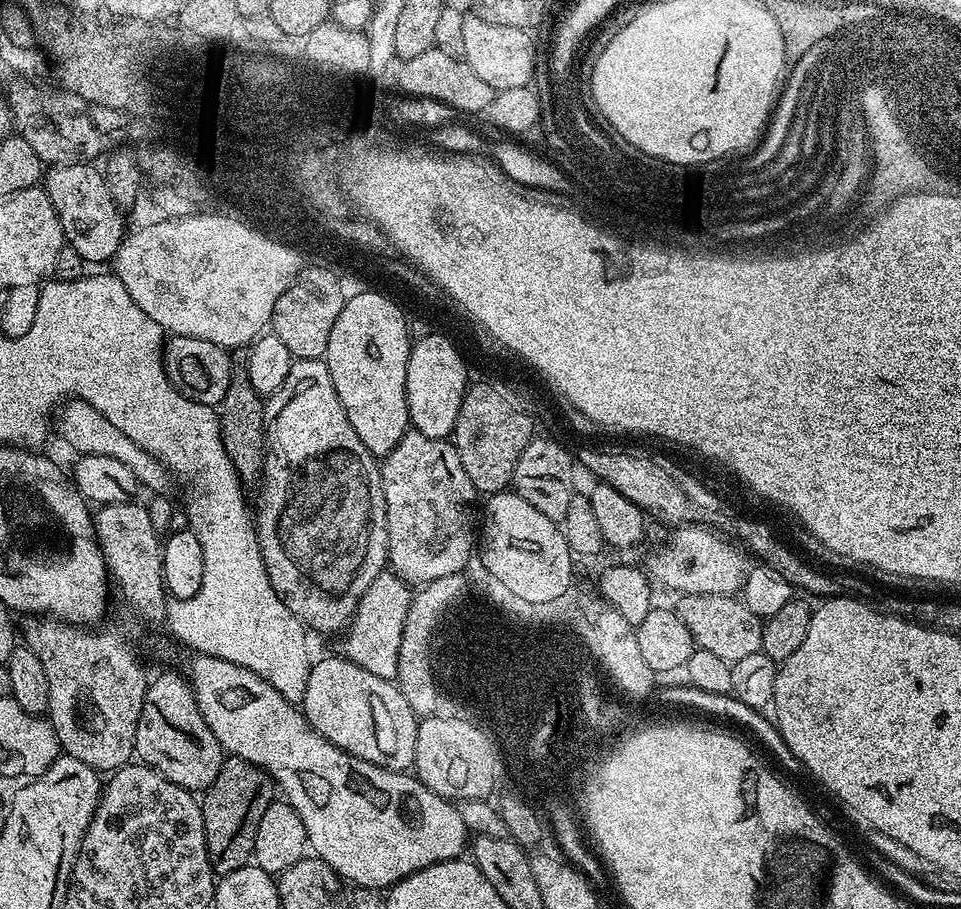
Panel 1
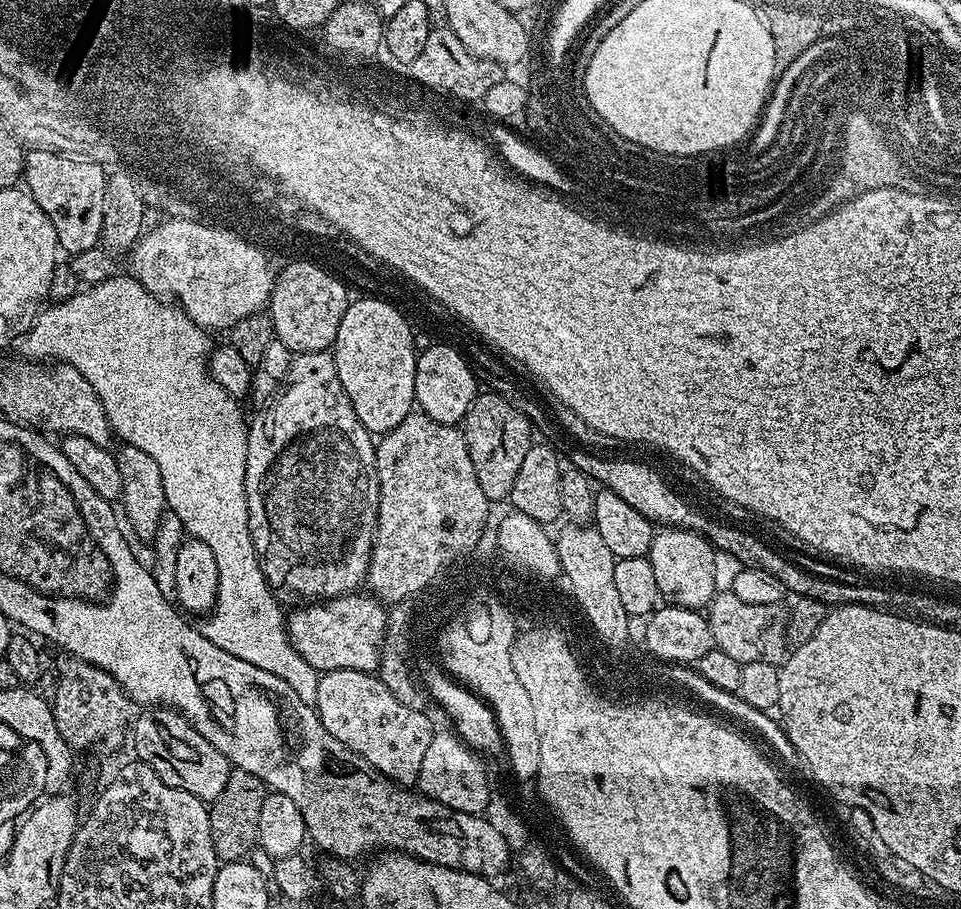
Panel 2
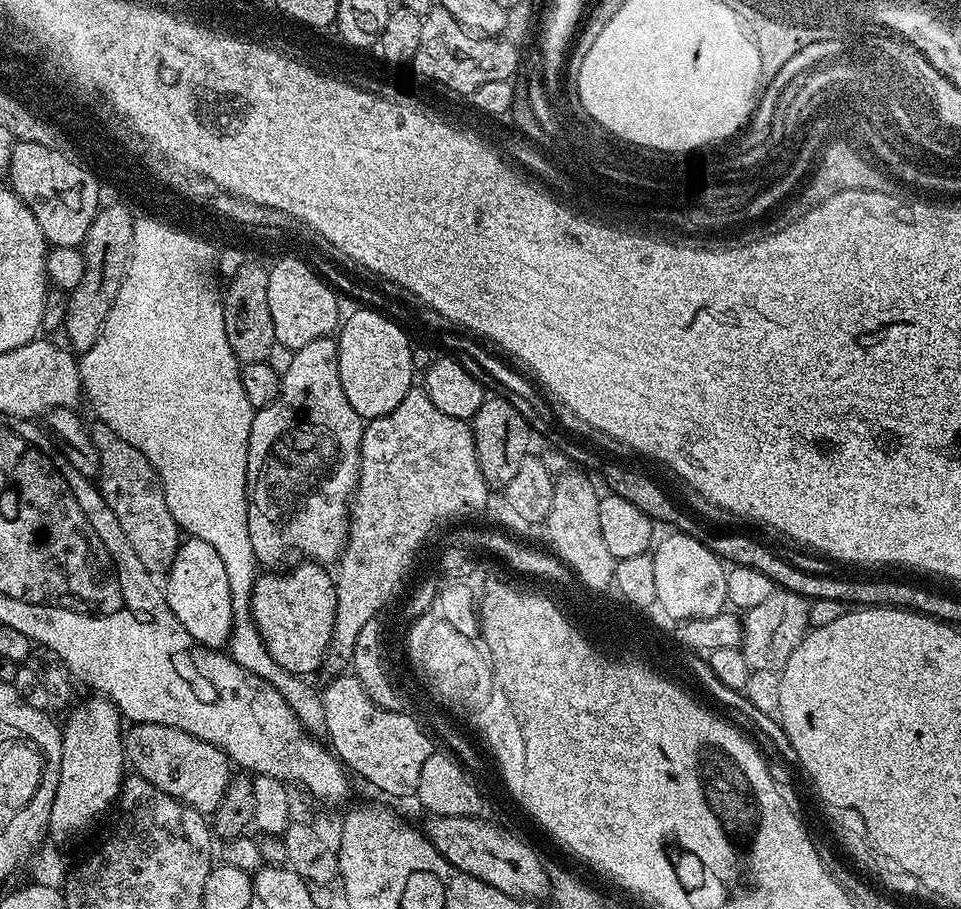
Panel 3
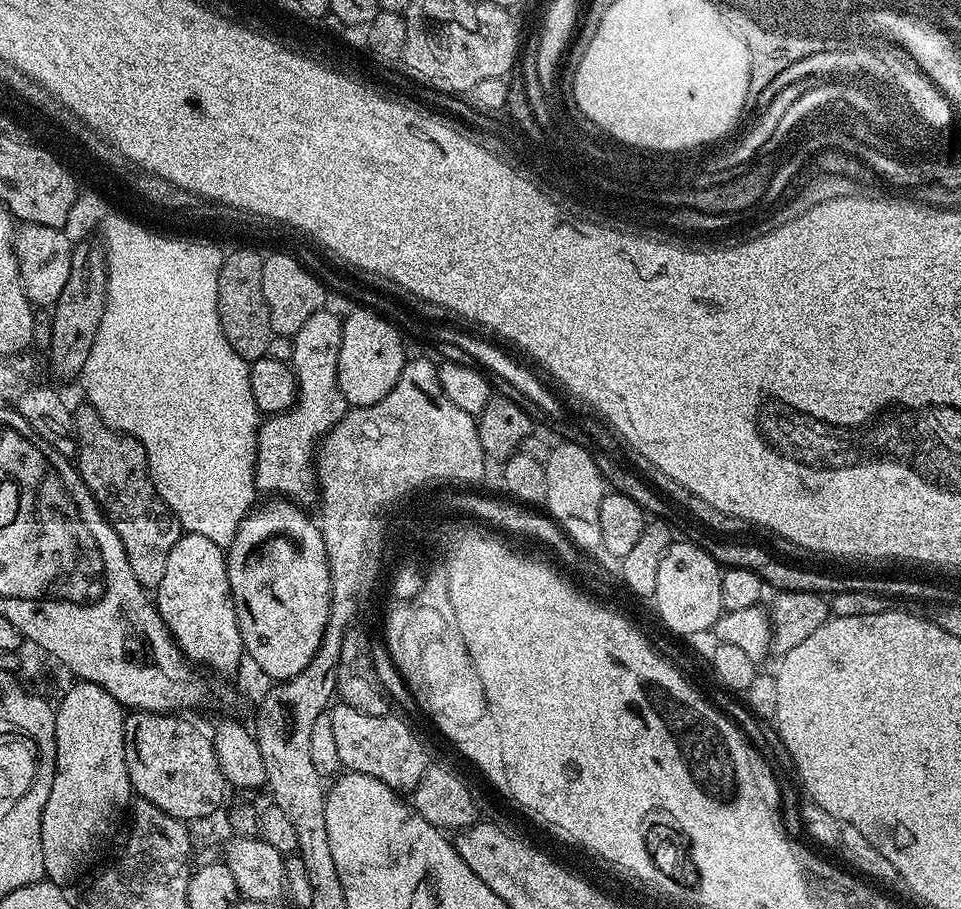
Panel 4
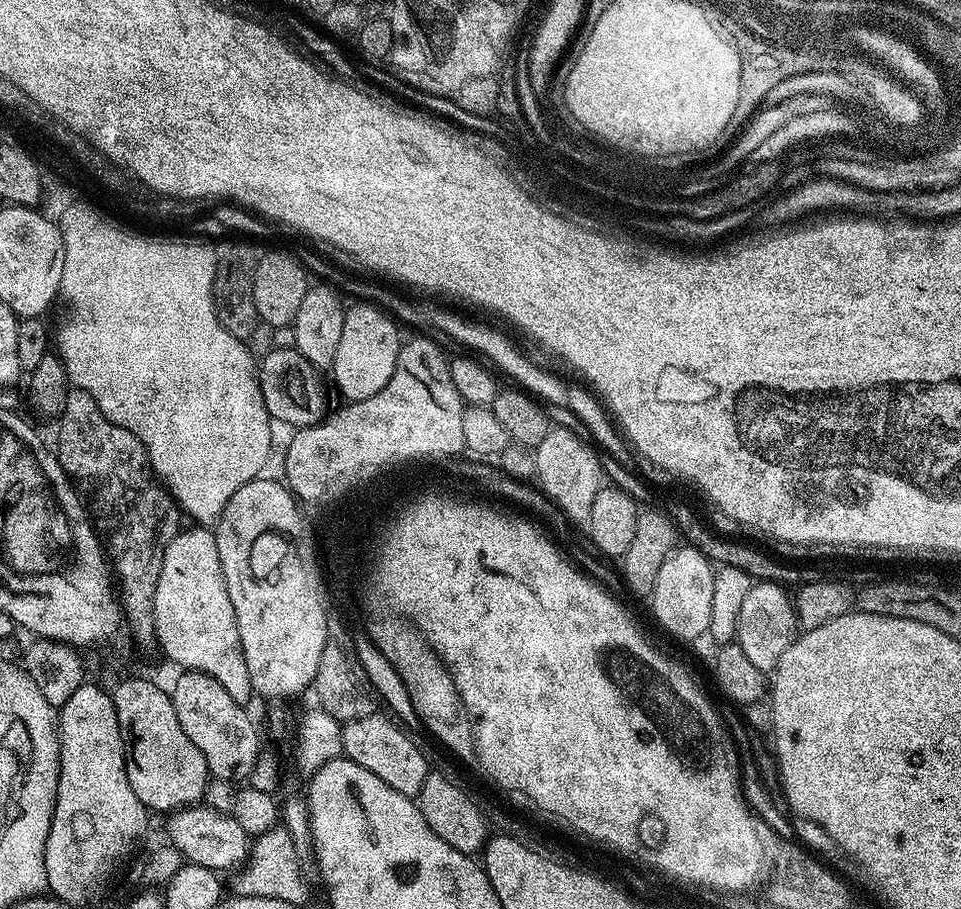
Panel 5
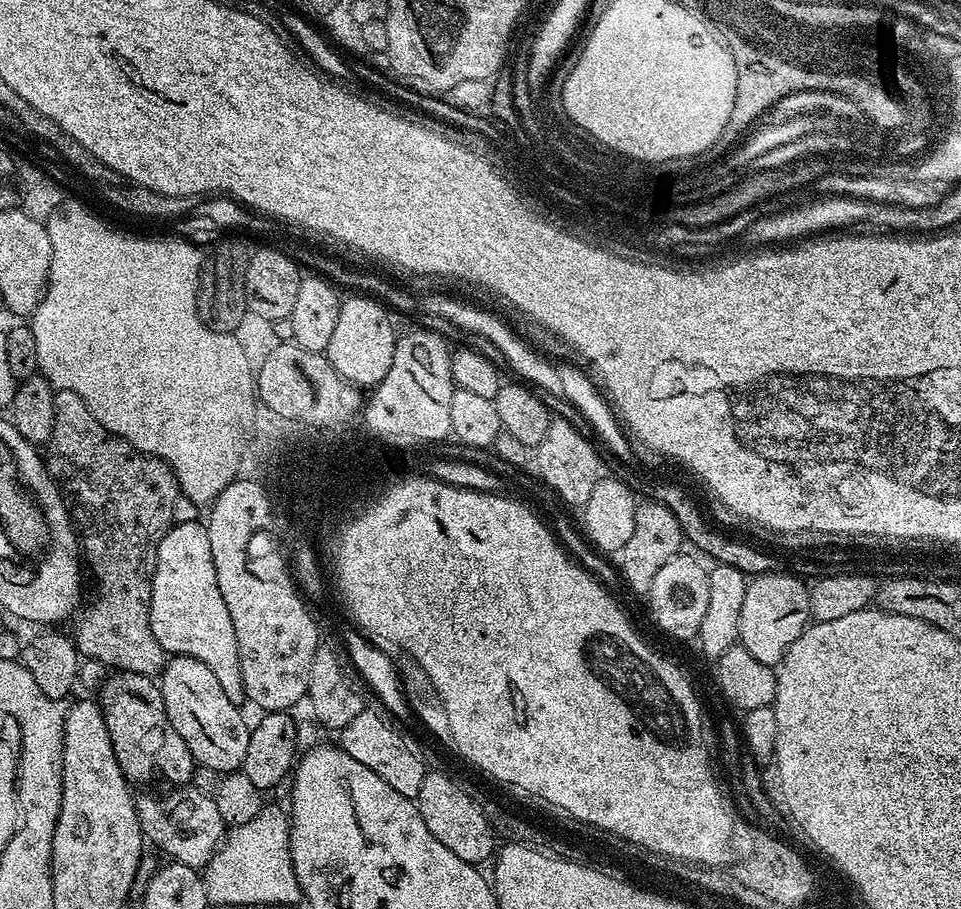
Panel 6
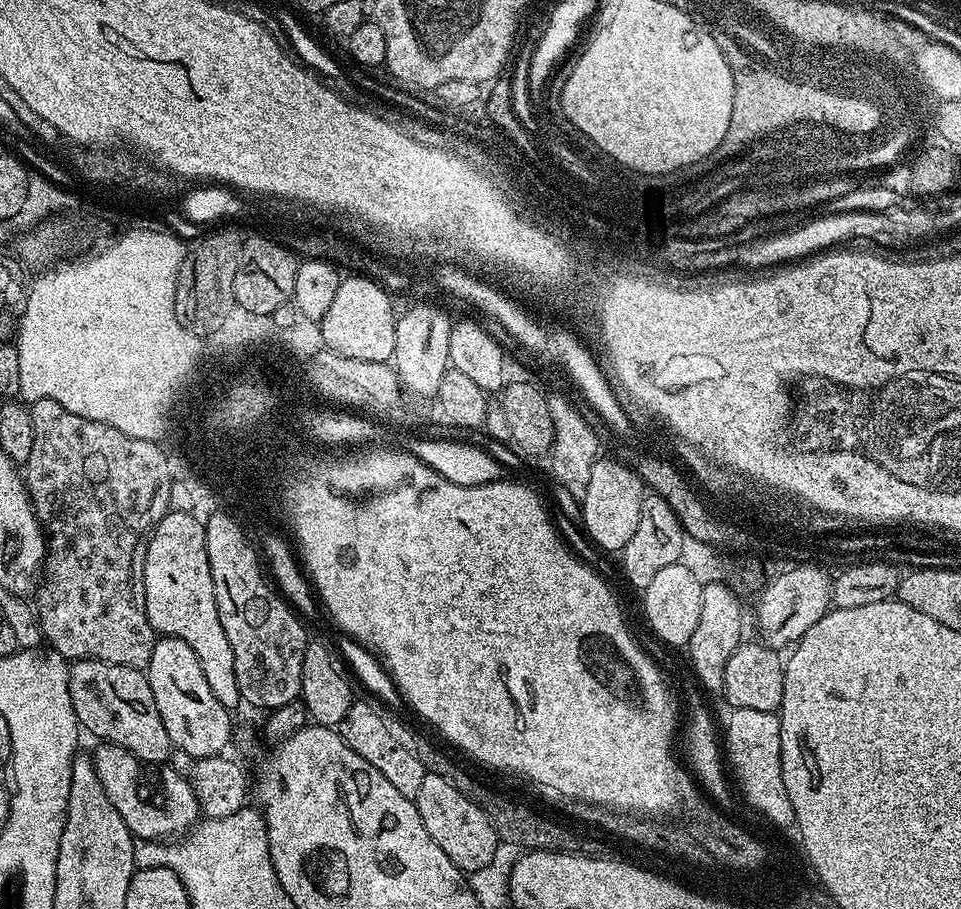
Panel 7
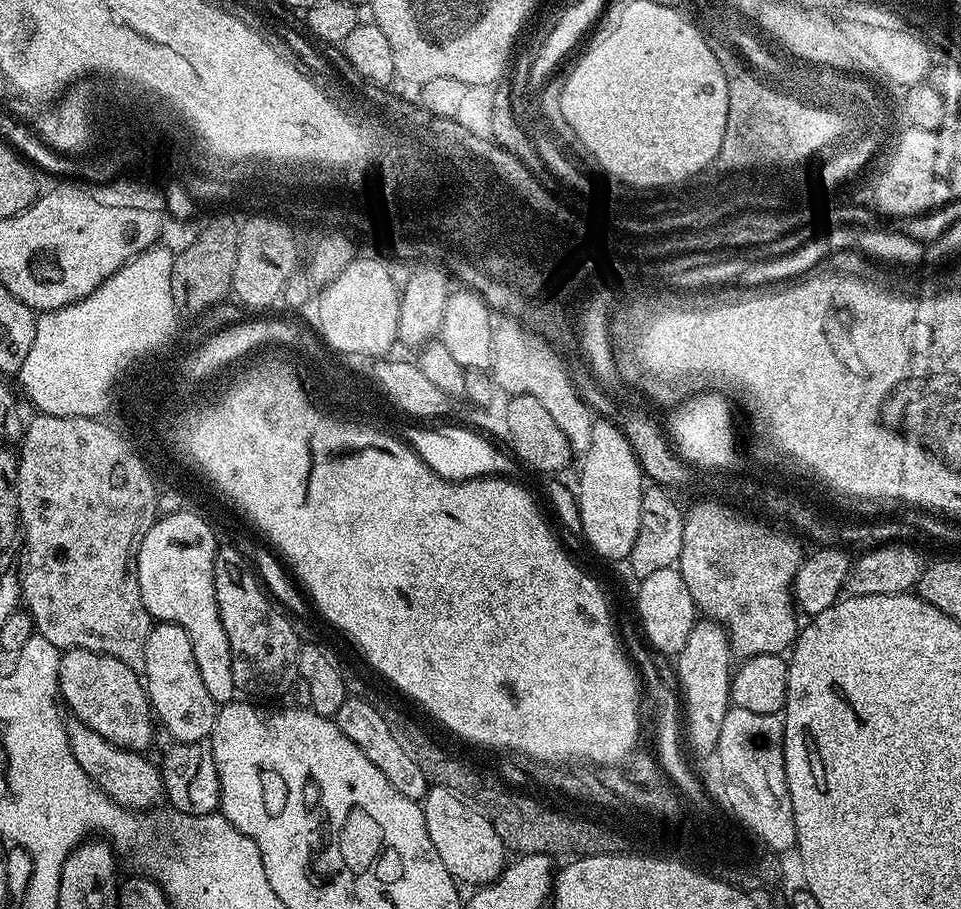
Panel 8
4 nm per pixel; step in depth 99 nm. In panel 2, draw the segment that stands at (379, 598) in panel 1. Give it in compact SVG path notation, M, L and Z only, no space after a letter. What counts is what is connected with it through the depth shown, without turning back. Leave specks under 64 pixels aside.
M349 594L335 596L332 600L323 602L308 602L305 608L296 608L289 611L286 616L288 641L298 650L308 665L318 673L326 673L330 670L358 670L359 672L375 673L380 667L380 647L384 645L384 631L388 614L385 605L371 594Z

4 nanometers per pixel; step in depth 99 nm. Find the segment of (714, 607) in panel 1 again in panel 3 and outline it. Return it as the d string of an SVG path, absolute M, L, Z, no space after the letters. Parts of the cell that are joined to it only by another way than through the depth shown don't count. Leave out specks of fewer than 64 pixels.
M773 590L770 598L765 598L758 606L743 613L742 647L746 662L752 670L774 670L779 673L783 670L786 662L790 662L790 654L798 650L798 646L810 631L808 606L809 601L805 597L793 592Z

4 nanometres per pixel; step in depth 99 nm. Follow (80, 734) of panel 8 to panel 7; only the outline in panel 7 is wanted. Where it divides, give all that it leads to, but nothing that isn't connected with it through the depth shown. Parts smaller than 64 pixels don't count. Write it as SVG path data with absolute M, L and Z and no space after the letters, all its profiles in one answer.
M117 744L95 745L96 752L91 753L92 764L98 774L98 782L102 782L102 790L106 790L106 796L110 802L114 802L114 808L118 814L122 814L122 822L132 832L133 837L141 841L163 840L179 838L192 831L201 819L200 803L192 789L191 779L185 778L174 769L165 767L160 776L160 797L156 804L144 800L140 793L140 768L142 762L134 754L130 754L122 746Z

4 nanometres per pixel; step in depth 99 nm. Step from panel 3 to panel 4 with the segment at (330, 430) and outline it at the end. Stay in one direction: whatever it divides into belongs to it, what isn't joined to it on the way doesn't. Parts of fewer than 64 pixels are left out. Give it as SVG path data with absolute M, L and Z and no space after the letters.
M329 310L315 312L297 330L296 335L291 337L293 344L293 356L290 367L296 374L298 391L296 402L291 409L279 414L272 414L261 423L259 432L256 433L256 491L272 498L283 498L292 501L297 506L315 505L318 500L318 485L316 482L316 470L314 467L314 453L318 447L318 442L323 440L334 425L348 411L350 405L345 400L338 378L338 358L340 357L340 347L342 346L342 334L344 326L341 317L335 316Z

